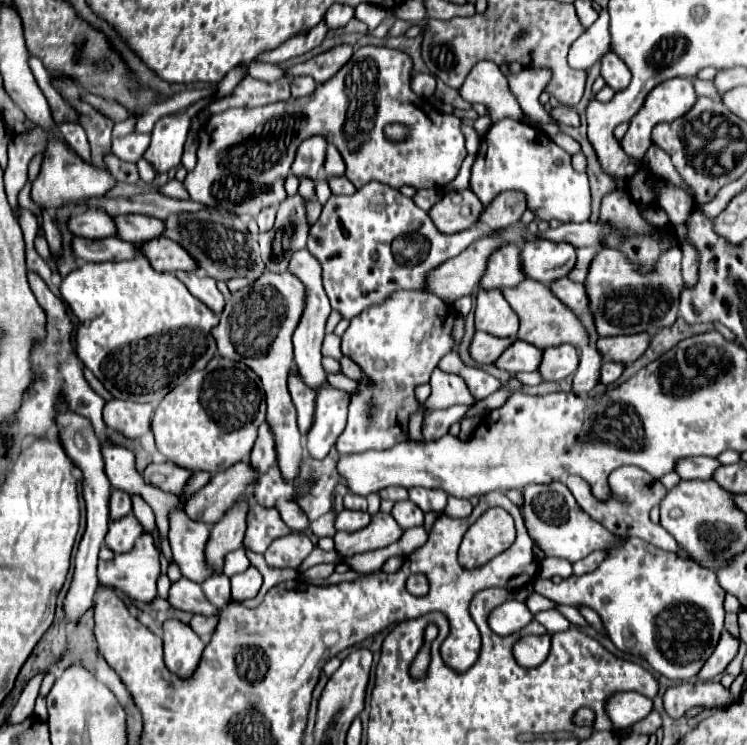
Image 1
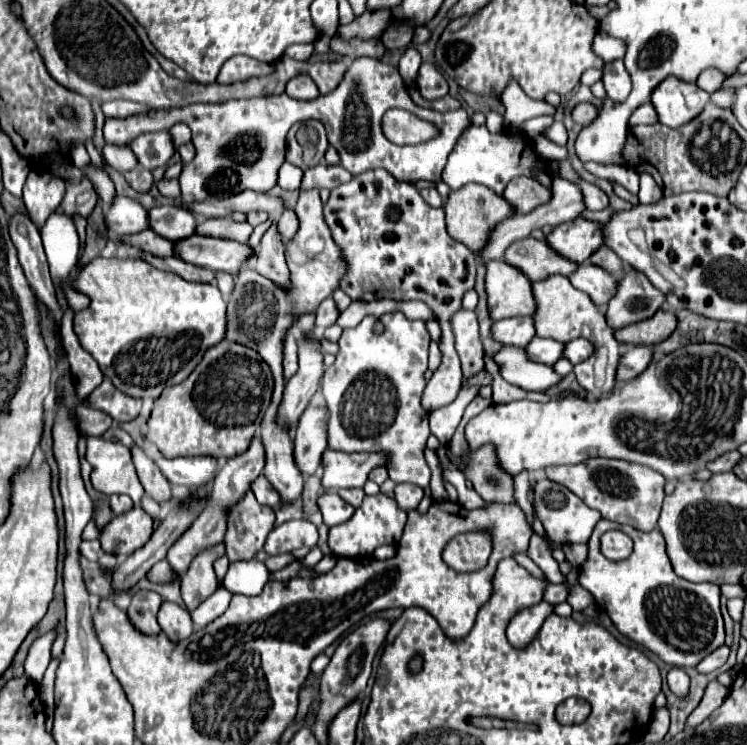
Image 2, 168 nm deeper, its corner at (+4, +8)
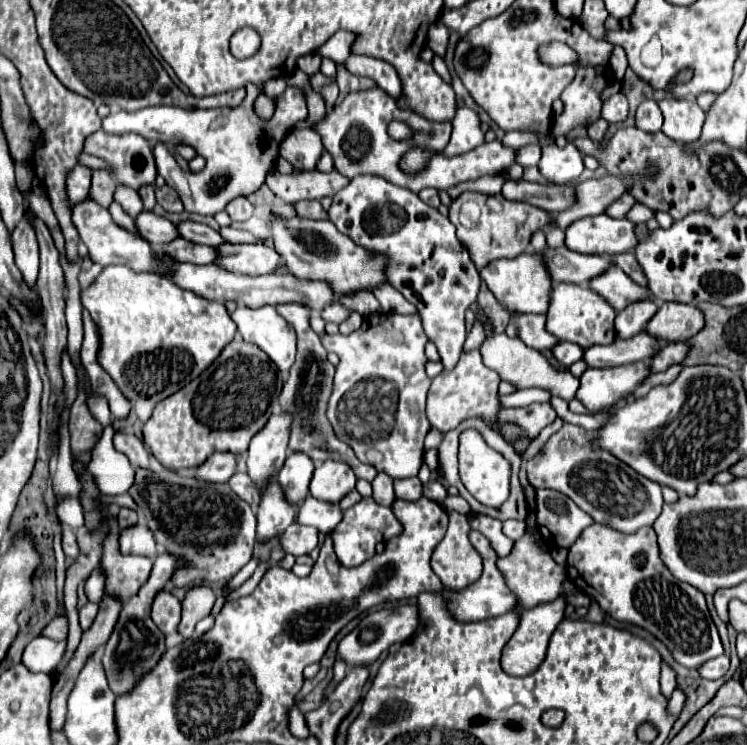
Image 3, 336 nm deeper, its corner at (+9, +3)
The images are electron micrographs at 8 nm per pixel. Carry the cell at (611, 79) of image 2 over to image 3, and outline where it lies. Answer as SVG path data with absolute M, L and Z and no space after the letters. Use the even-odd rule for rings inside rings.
M616 92L612 98L608 98L602 106L602 118L616 124L624 122L628 118L628 100L622 92Z

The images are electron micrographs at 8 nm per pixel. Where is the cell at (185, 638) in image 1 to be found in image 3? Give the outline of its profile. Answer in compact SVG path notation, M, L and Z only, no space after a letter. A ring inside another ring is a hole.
M160 590L154 596L152 620L164 634L176 632L180 622L180 600L170 590Z

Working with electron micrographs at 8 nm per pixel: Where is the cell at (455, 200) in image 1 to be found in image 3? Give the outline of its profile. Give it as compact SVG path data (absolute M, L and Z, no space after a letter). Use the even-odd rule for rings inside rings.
M464 192L460 194L452 206L450 206L450 222L456 226L456 234L458 234L458 240L462 242L462 246L466 246L472 262L476 264L476 268L484 268L488 262L492 260L498 260L498 258L514 258L518 254L522 254L526 248L528 248L528 242L532 238L532 234L536 230L544 230L546 226L552 226L554 222L554 216L546 210L540 210L528 202L512 202L512 200L506 200L502 196L498 196L504 210L502 212L492 212L486 204L486 196L480 194L480 192ZM466 200L476 200L482 208L482 216L480 216L480 222L476 228L468 230L464 228L460 222L458 222L458 212L460 212L460 206L466 202Z

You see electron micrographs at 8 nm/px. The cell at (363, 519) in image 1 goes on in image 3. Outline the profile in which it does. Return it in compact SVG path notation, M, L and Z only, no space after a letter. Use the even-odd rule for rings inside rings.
M308 496L302 502L298 518L296 518L298 524L302 524L302 526L316 526L324 534L332 532L338 526L340 520L342 520L342 512L340 512L338 504L322 502L322 500L316 500L312 496Z

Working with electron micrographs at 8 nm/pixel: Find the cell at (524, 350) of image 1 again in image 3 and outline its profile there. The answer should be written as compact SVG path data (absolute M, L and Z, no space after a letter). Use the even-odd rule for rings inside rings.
M560 342L558 346L552 348L556 360L562 364L562 366L570 366L572 362L578 362L582 360L582 346L578 344L572 344L572 342Z

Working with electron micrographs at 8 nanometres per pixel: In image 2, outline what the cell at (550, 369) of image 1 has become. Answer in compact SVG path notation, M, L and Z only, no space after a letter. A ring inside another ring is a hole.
M573 339L573 341L567 343L567 349L563 349L563 359L571 361L575 365L575 363L585 361L591 353L593 353L593 347L591 347L589 341L585 341L585 339Z

